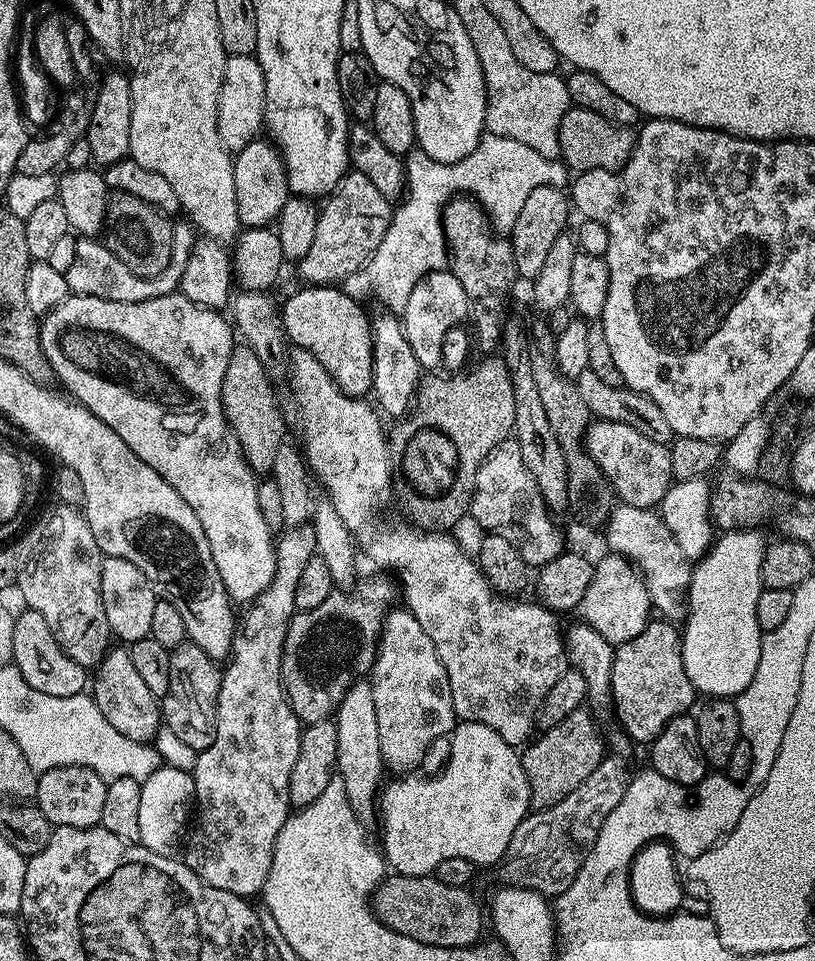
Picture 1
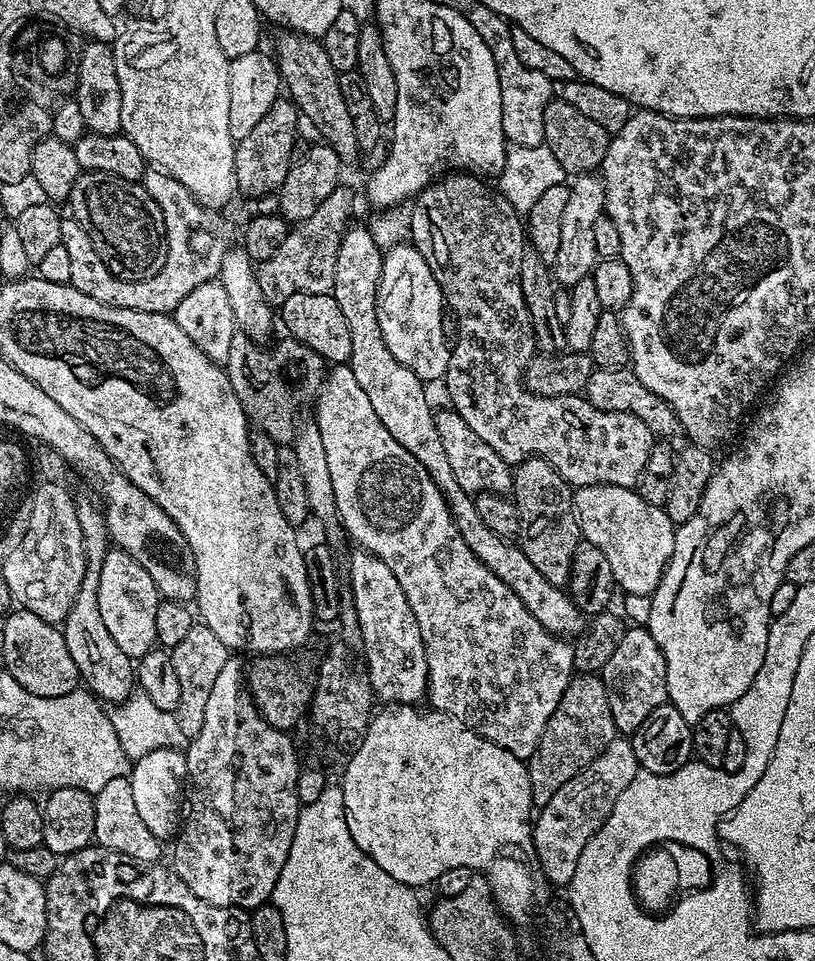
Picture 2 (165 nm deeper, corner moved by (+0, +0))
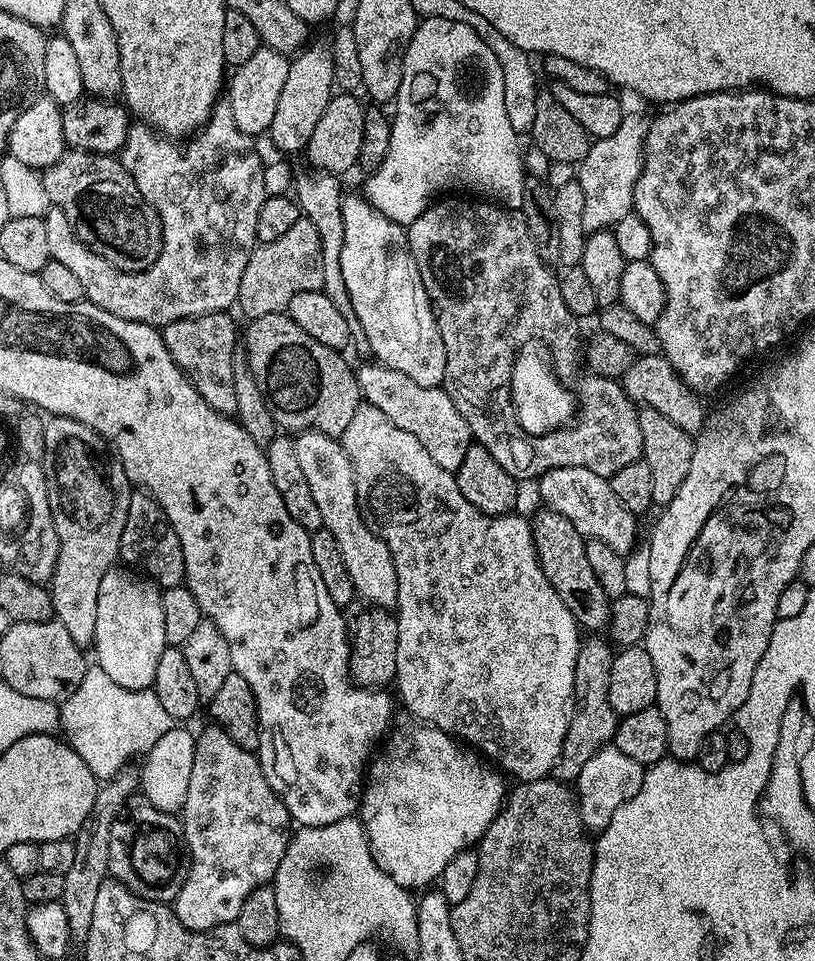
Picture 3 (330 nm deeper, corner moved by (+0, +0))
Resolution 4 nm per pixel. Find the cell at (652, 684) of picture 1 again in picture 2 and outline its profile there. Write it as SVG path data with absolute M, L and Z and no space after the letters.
M632 626L625 631L622 643L614 650L610 662L606 662L602 679L606 686L606 698L610 702L610 714L614 714L617 733L637 732L650 718L650 714L658 710L658 706L668 703L666 658L647 627Z

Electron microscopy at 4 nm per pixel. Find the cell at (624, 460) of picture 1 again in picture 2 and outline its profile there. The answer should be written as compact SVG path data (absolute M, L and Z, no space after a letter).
M471 173L446 174L416 194L410 206L412 210L410 214L408 213L411 243L426 259L426 264L430 266L430 274L434 274L434 282L438 282L438 286L442 290L447 311L450 313L451 319L452 316L456 319L456 336L454 332L454 343L450 348L452 357L448 363L448 371L442 377L443 383L446 382L452 387L448 392L449 398L452 399L451 407L464 419L466 426L470 426L470 430L474 430L474 434L478 434L478 438L482 438L482 442L486 442L486 446L490 446L490 450L494 450L494 454L498 454L498 458L502 458L510 466L529 460L532 456L541 456L543 460L551 462L554 470L558 470L558 474L562 474L564 481L576 488L586 487L588 484L613 484L618 487L631 488L640 479L642 470L646 466L646 458L650 458L650 450L654 443L652 431L646 426L646 422L634 418L634 414L598 410L587 398L581 399L579 395L539 396L530 392L528 385L524 383L524 374L528 371L528 363L538 352L530 314L526 310L526 302L522 294L522 254L526 247L526 226L521 213L515 210L507 198L497 189L493 188L492 190L486 184L489 183Z

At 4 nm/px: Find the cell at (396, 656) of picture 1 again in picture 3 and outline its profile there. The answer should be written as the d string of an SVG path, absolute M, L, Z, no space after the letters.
M314 431L299 433L295 441L298 463L302 466L306 483L310 485L310 495L322 514L323 528L334 534L334 542L338 542L338 550L342 550L342 562L346 562L357 597L377 608L395 609L398 574L394 570L394 558L386 542L382 542L382 538L378 538L362 518L354 470L343 443L337 437Z

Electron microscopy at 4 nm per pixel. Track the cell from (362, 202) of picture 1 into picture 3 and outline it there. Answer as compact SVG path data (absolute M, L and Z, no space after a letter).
M301 218L298 222L294 222L294 227L287 234L282 234L282 238L278 238L278 242L270 242L253 248L250 258L246 262L246 270L242 270L238 308L245 312L248 320L262 318L262 314L285 311L290 298L294 298L294 294L319 292L323 286L322 242L318 238L318 230L314 226L314 222Z

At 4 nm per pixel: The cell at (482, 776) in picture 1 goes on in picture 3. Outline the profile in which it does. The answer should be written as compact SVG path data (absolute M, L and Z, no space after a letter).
M412 718L405 721L405 724L397 723L389 731L382 747L367 765L358 815L376 865L394 878L398 886L424 890L439 881L442 870L446 870L454 854L479 845L490 822L494 822L504 806L505 777L495 767L485 763L475 751L469 750L459 739L449 736L440 728Z

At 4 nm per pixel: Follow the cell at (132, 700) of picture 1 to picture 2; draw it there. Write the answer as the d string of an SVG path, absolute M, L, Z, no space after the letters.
M96 494L93 496L77 495L75 502L78 524L82 526L84 553L88 561L86 562L86 574L82 574L82 586L78 590L78 598L74 598L74 606L70 606L70 614L64 619L62 631L66 638L66 650L70 650L70 658L74 658L74 666L78 666L78 674L83 687L101 701L109 700L108 704L115 706L121 704L123 700L127 700L134 691L134 660L133 657L122 654L118 642L114 642L114 638L110 638L110 630L106 630L106 625L102 622L102 614L98 610L98 578L102 578L102 562L110 547L104 506L101 497Z

